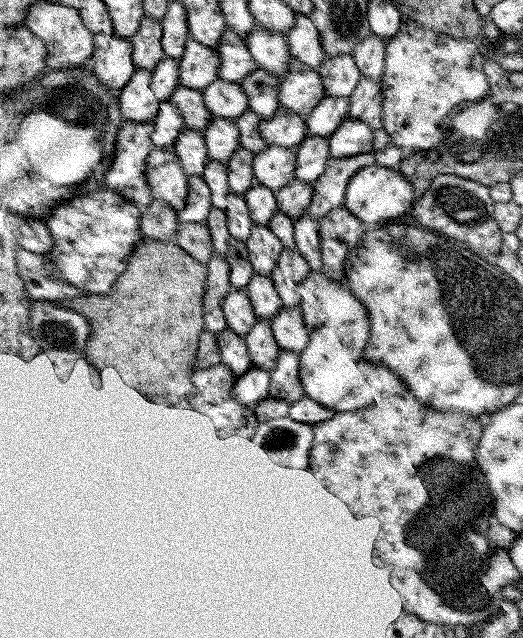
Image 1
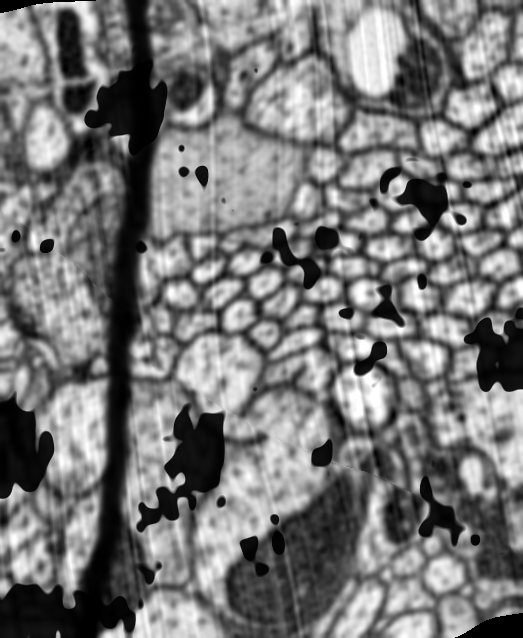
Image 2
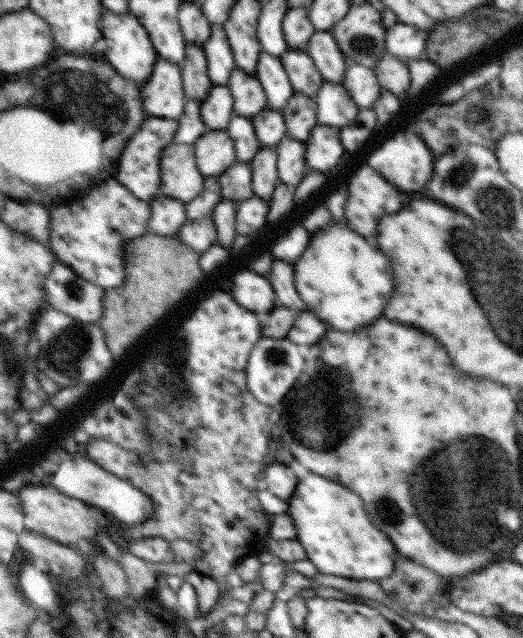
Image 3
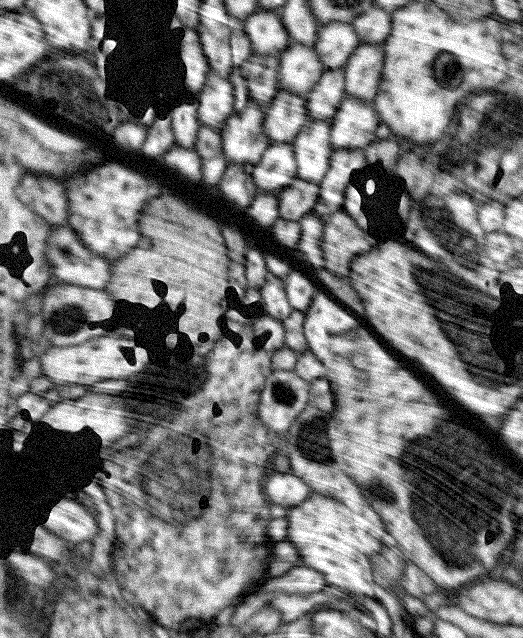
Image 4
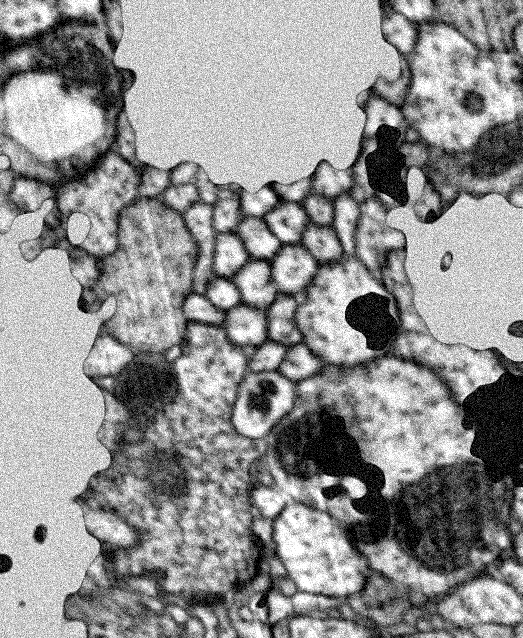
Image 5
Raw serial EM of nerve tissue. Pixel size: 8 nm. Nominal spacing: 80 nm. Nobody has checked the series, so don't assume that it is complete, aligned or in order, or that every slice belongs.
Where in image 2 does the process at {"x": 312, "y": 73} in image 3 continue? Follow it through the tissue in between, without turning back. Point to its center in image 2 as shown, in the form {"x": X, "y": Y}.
{"x": 504, "y": 265}

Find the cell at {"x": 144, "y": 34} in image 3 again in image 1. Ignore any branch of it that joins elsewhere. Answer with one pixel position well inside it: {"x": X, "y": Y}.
{"x": 116, "y": 63}

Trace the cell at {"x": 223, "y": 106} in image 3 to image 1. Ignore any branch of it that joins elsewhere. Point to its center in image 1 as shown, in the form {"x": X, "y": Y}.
{"x": 166, "y": 80}

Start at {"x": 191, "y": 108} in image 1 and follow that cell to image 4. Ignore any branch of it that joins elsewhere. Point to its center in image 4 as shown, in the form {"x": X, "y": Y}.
{"x": 210, "y": 145}

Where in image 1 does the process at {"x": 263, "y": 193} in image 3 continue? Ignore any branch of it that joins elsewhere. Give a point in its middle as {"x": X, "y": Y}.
{"x": 223, "y": 139}

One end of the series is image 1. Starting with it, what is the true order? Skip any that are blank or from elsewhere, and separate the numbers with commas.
1, 2, 4, 5, 3

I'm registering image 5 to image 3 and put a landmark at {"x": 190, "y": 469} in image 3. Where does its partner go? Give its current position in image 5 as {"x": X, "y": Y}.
{"x": 189, "y": 501}

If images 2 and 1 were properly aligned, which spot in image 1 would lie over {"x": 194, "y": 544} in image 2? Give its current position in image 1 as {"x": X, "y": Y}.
{"x": 450, "y": 402}

